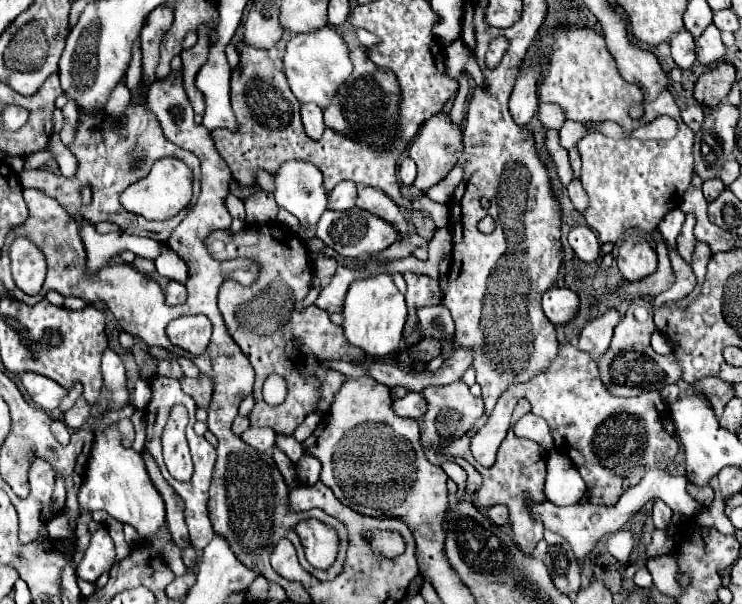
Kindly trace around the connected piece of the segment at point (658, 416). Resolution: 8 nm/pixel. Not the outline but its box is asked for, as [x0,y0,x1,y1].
[523,342,679,506]

